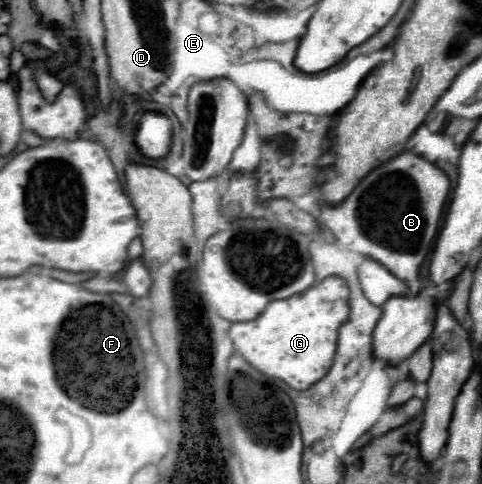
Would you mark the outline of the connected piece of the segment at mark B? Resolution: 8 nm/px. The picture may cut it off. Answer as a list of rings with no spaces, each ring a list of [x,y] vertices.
[[[401,151],[393,159],[381,163],[371,173],[367,173],[361,179],[361,183],[355,187],[355,191],[341,205],[321,207],[319,221],[335,235],[335,239],[345,249],[367,255],[367,257],[383,263],[393,275],[403,279],[411,291],[417,291],[417,287],[421,287],[419,267],[421,267],[421,263],[429,251],[429,245],[433,243],[433,237],[437,233],[449,187],[451,187],[449,177],[435,163],[423,159],[421,155],[417,155],[413,151]]]

